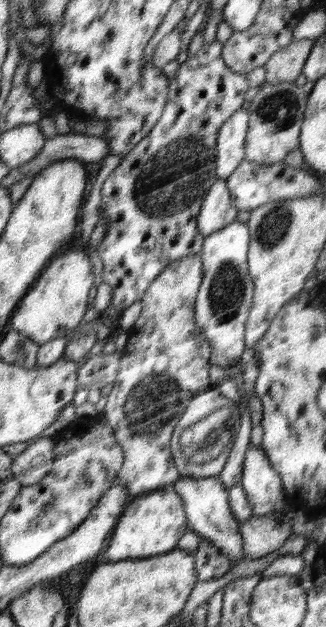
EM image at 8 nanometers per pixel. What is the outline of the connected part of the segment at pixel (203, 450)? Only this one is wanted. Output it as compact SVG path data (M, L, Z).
M216 388L207 389L194 396L190 406L185 408L183 416L175 424L175 432L171 438L171 452L181 477L202 479L218 476L233 450L240 418L241 407L234 400L219 393Z

